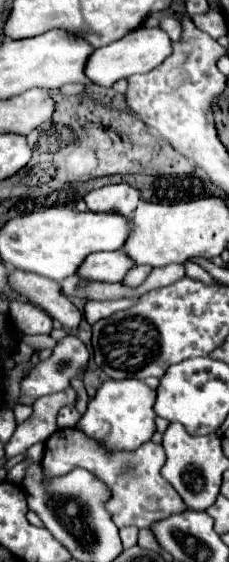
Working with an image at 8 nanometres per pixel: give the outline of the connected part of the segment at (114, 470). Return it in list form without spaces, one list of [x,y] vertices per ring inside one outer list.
[[[61,428],[47,438],[41,466],[43,466],[43,476],[47,480],[65,476],[75,466],[87,468],[93,476],[101,478],[101,482],[109,486],[111,498],[109,502],[105,502],[105,508],[109,510],[113,522],[119,528],[125,528],[125,526],[149,528],[153,526],[153,522],[159,522],[161,518],[169,518],[169,514],[181,514],[181,510],[187,510],[177,490],[173,490],[173,486],[169,486],[169,482],[159,474],[163,462],[165,462],[163,446],[157,446],[153,442],[145,442],[135,452],[109,454],[95,440],[85,438],[85,434],[81,434],[79,430]]]

